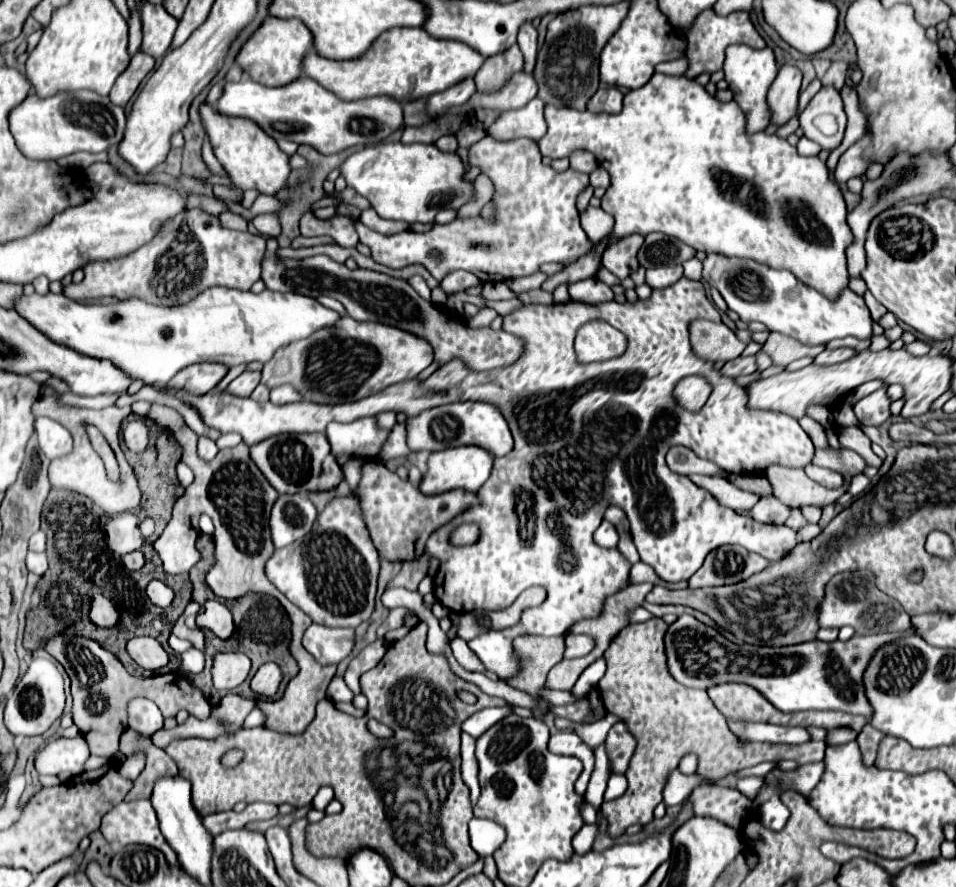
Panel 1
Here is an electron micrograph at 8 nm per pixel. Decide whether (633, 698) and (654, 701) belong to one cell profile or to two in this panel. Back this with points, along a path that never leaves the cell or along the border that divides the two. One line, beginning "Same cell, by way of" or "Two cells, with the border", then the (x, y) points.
Same cell, by way of (646, 707)

